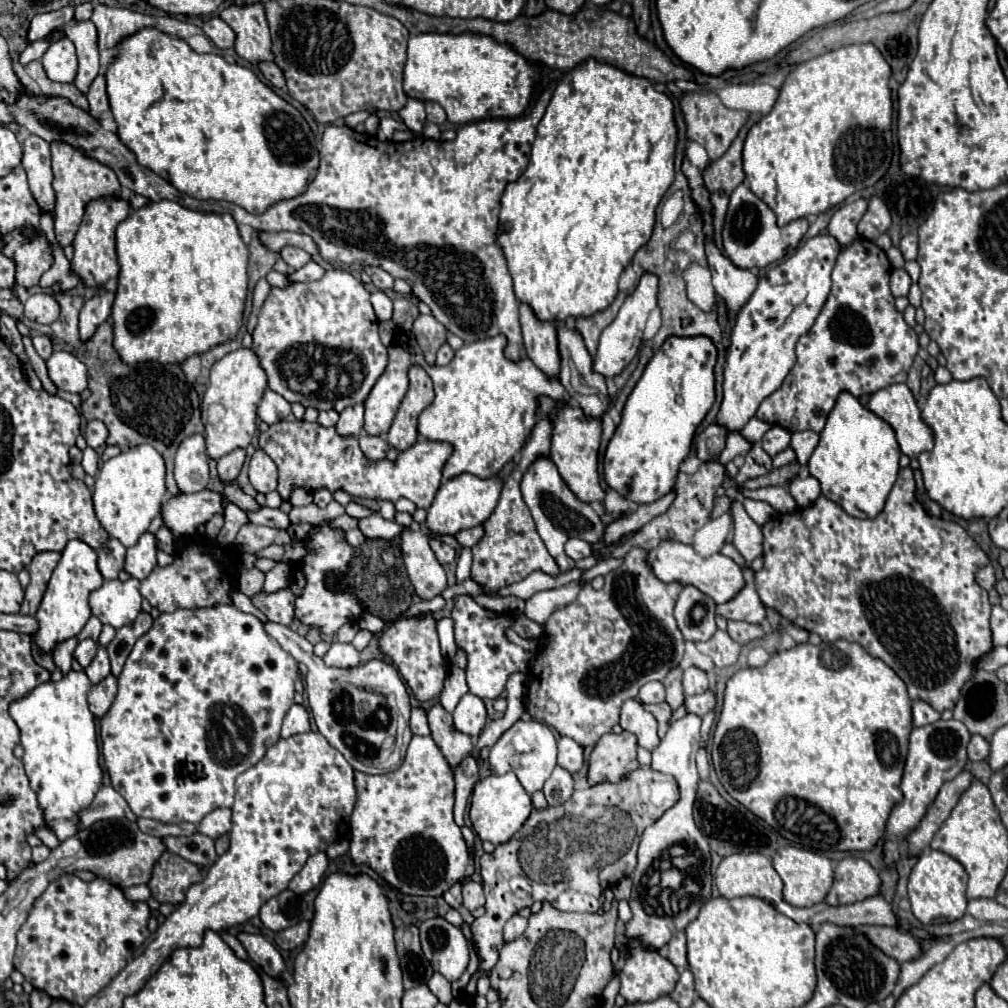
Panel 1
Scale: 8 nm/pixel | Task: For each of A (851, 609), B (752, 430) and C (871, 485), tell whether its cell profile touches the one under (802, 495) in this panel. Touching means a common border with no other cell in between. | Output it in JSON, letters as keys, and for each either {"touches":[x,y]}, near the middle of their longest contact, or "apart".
{"A":{"touches":[810,505]},"B":"apart","C":{"touches":[817,481]}}

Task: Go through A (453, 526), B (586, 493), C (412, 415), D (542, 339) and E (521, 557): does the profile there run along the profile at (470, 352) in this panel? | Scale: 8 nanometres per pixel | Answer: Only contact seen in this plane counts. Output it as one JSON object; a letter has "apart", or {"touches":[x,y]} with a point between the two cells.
{"A":{"touches":[473,475]},"B":{"touches":[539,400]},"C":{"touches":[433,398]},"D":{"touches":[539,367]},"E":{"touches":[529,434]}}

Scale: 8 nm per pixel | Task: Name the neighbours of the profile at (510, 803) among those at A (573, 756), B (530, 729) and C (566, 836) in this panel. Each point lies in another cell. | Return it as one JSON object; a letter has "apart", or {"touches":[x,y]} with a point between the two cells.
{"A":"apart","B":{"touches":[517,779]},"C":{"touches":[518,831]}}

